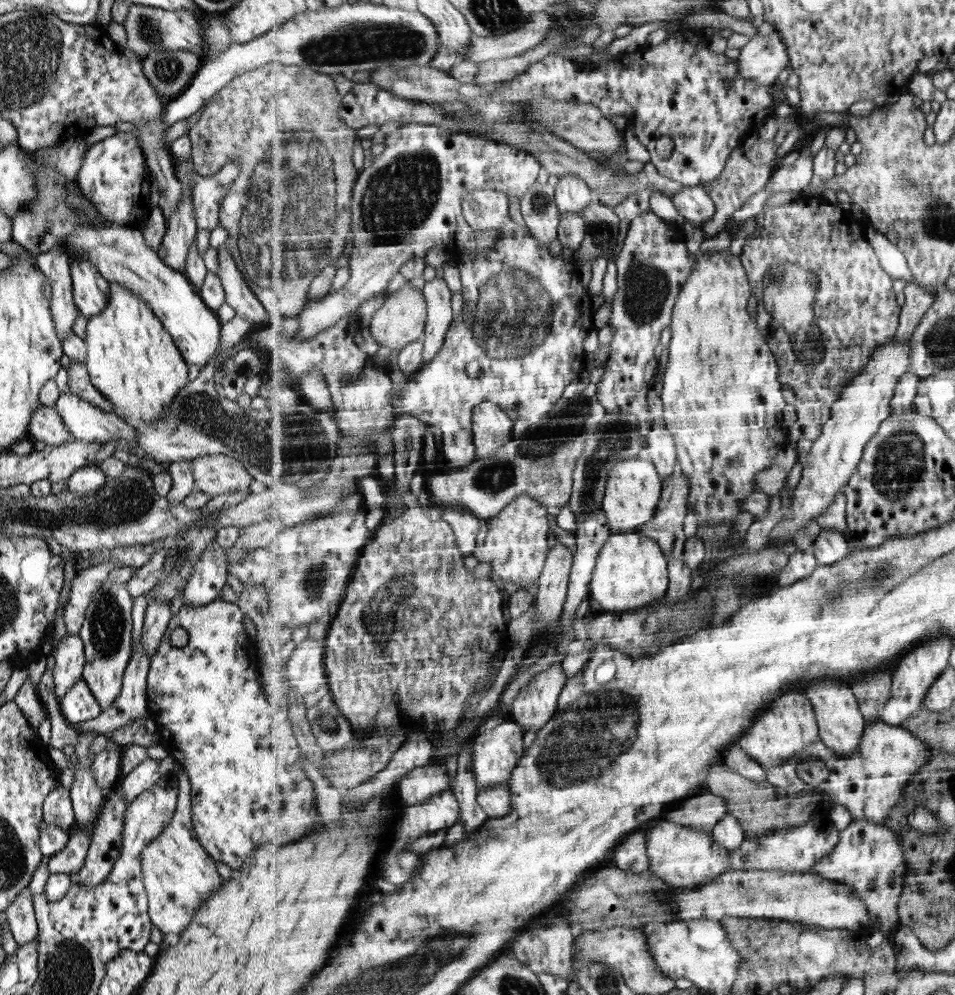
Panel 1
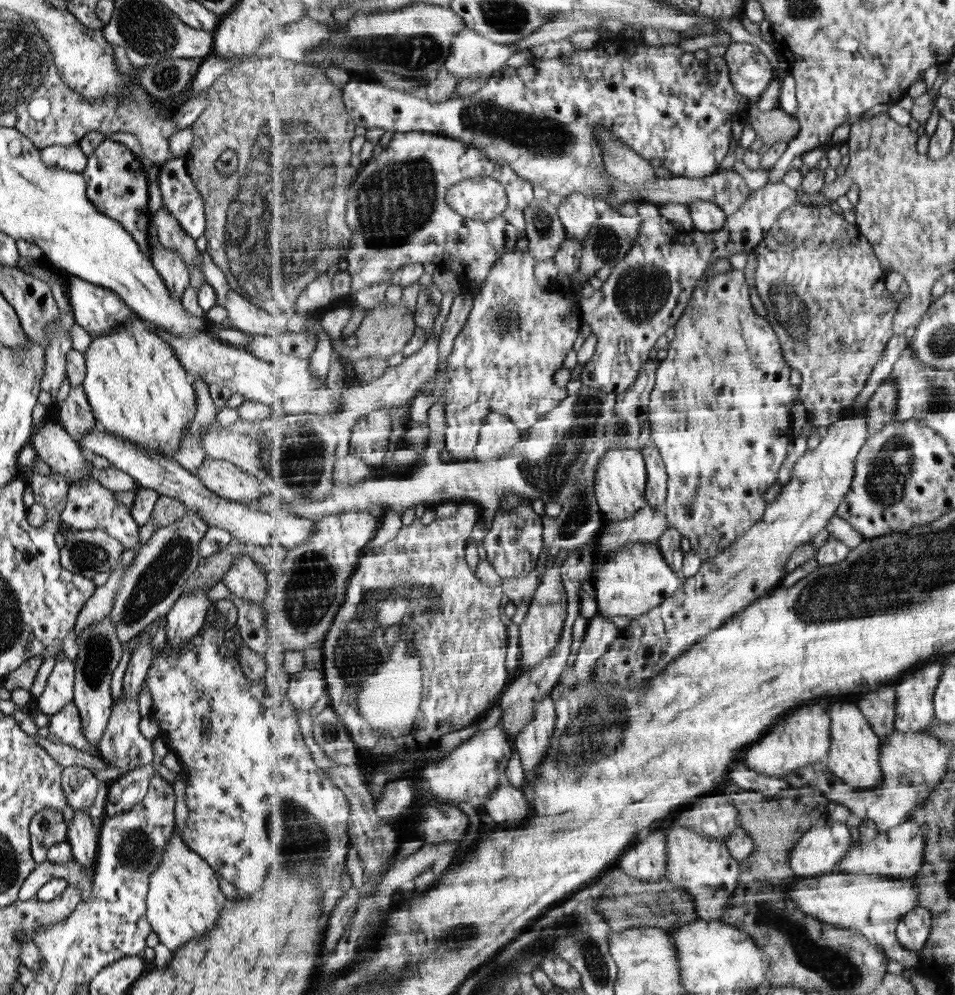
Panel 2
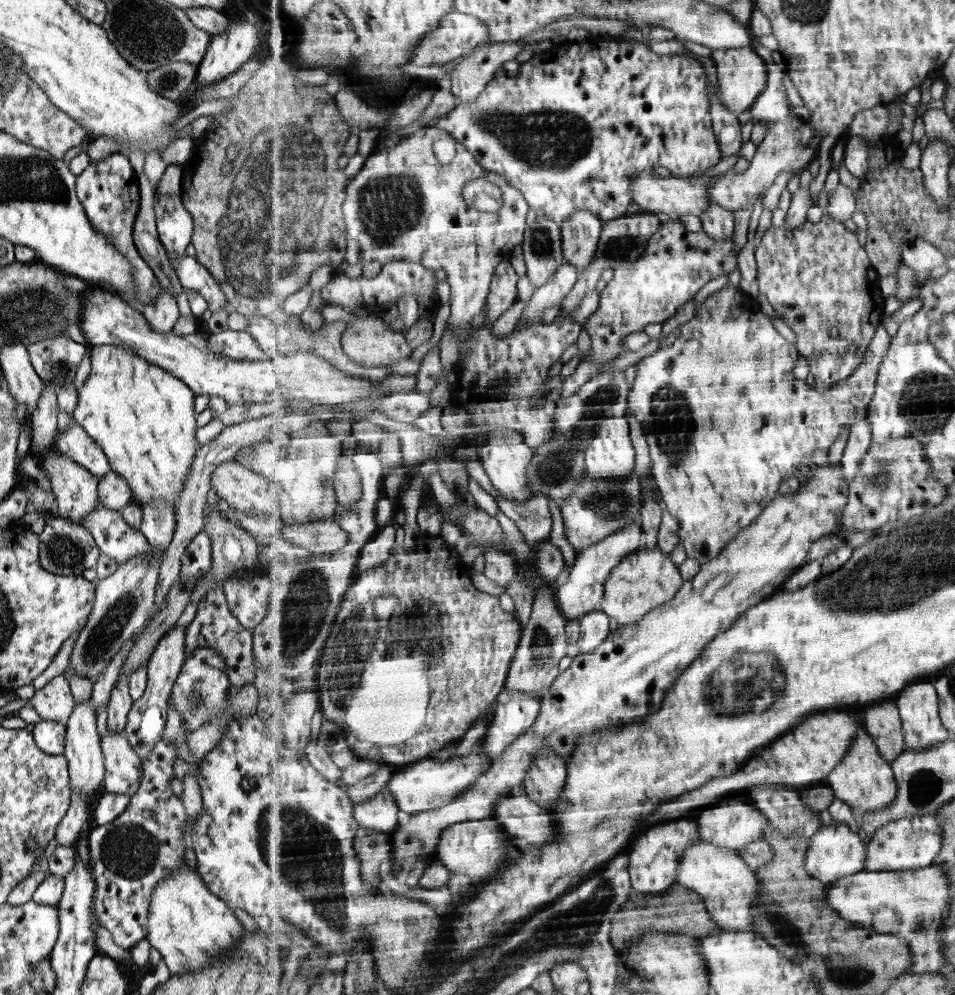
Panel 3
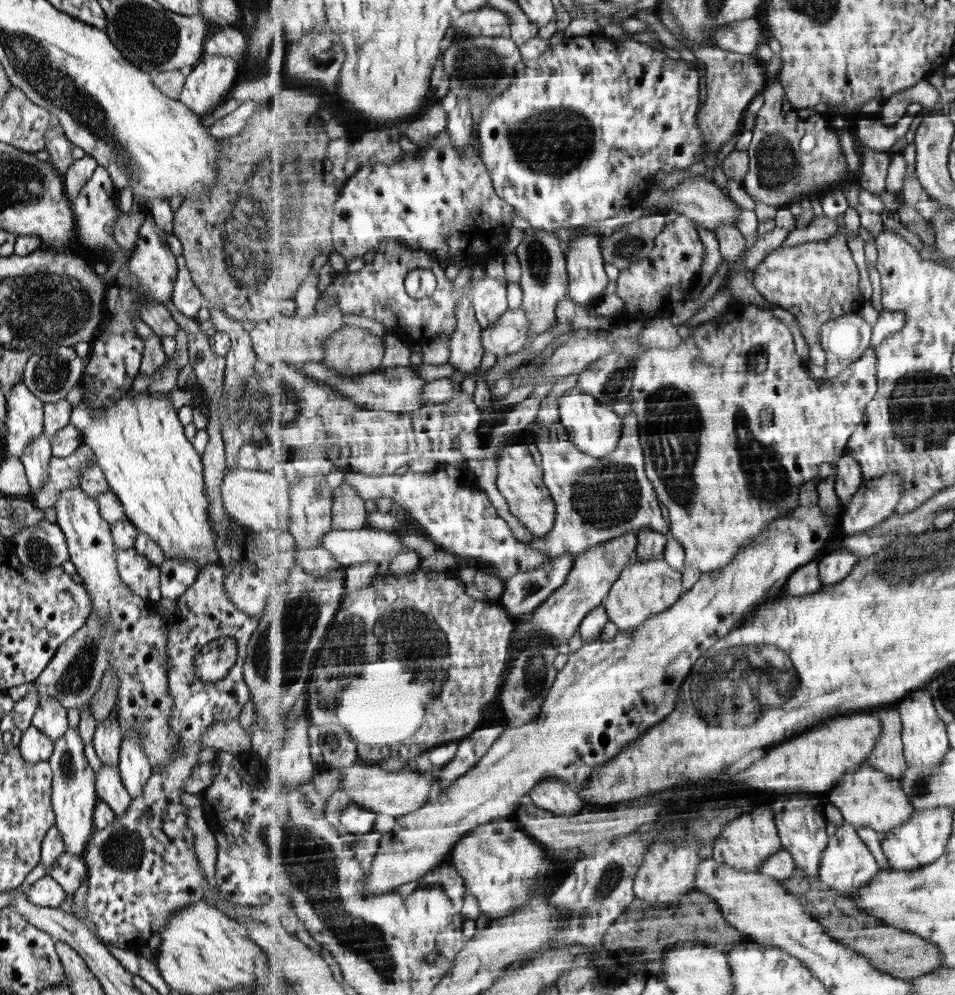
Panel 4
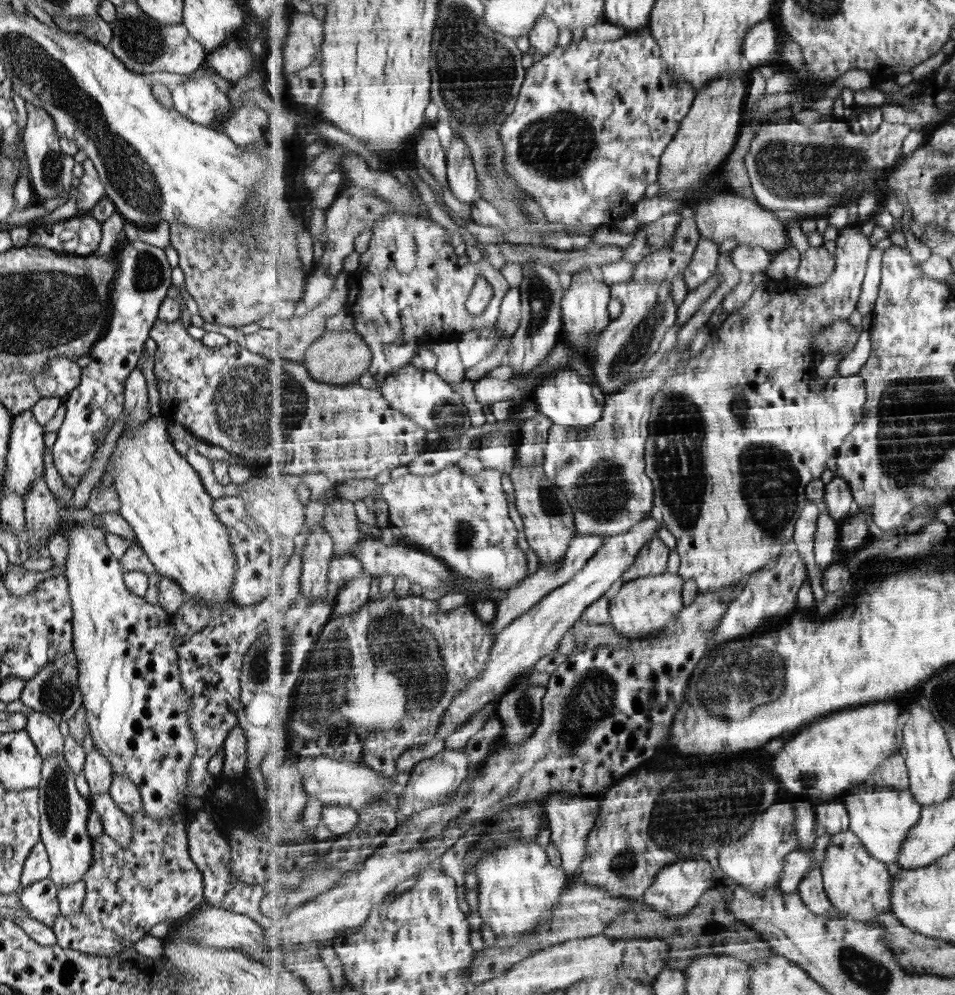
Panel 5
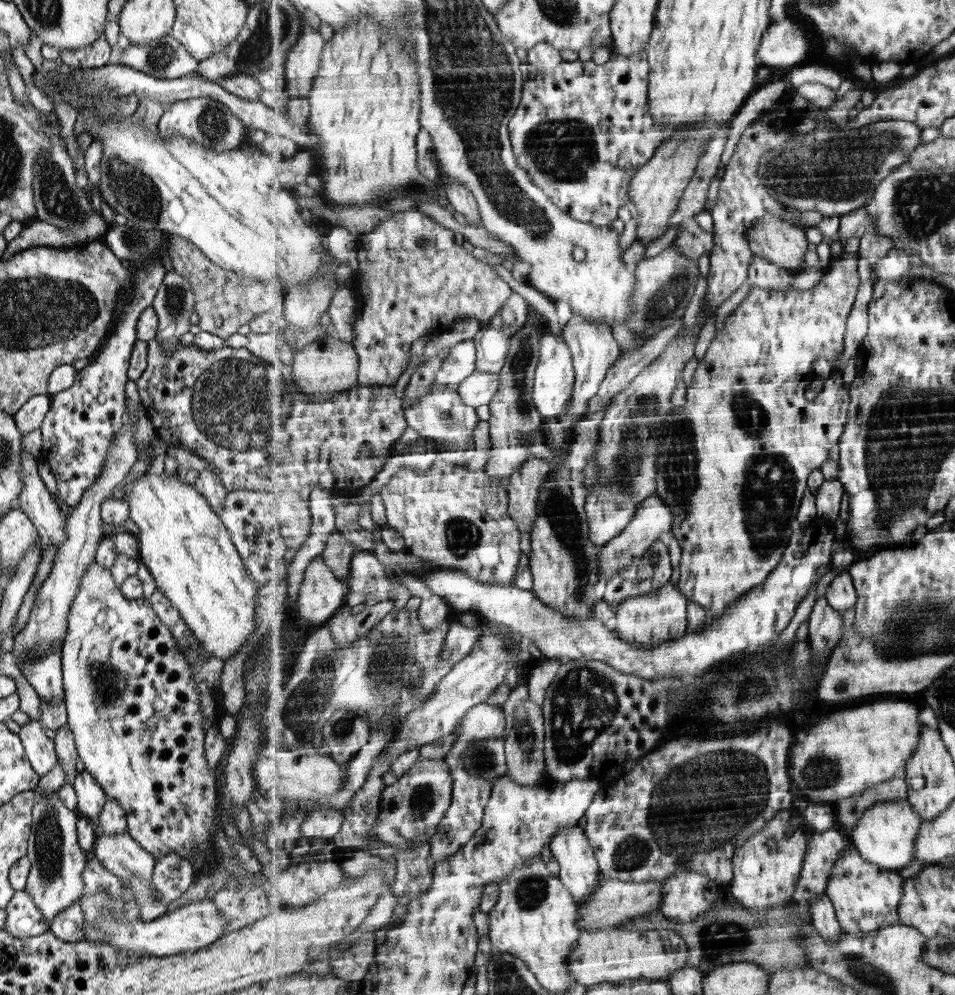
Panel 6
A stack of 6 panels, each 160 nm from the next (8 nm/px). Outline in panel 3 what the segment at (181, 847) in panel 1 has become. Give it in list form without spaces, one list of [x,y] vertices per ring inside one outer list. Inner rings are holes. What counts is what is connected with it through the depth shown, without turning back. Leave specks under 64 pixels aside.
[[[184,860],[180,868],[157,882],[151,891],[145,937],[159,952],[170,976],[185,974],[188,970],[195,972],[209,968],[222,956],[221,952],[227,952],[240,941],[246,926],[233,914],[222,900],[207,890],[200,874],[193,873]]]

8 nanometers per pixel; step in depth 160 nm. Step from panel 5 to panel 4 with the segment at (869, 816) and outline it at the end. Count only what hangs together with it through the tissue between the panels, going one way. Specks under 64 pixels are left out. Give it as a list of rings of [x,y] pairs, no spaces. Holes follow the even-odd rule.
[[[871,762],[863,763],[851,773],[847,773],[828,795],[827,801],[841,809],[846,822],[856,829],[869,826],[876,831],[880,844],[886,838],[886,834],[894,832],[898,826],[907,823],[917,811],[911,805],[901,780],[891,779],[891,776],[877,771]]]

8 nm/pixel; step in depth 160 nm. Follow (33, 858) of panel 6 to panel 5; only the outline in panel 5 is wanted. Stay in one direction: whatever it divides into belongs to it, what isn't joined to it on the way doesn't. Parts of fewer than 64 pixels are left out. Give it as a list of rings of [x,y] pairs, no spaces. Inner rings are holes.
[[[62,752],[59,754],[52,754],[51,757],[47,757],[42,762],[40,770],[40,781],[36,787],[38,792],[37,810],[39,815],[39,840],[45,847],[47,853],[47,860],[49,861],[49,874],[48,880],[51,884],[55,885],[55,888],[59,889],[62,886],[73,884],[77,882],[90,865],[90,854],[92,847],[92,839],[87,836],[85,825],[87,822],[87,815],[91,811],[89,800],[83,799],[77,793],[75,785],[73,785],[73,779],[75,773],[71,773],[67,769],[67,763],[65,763],[65,757]]]

